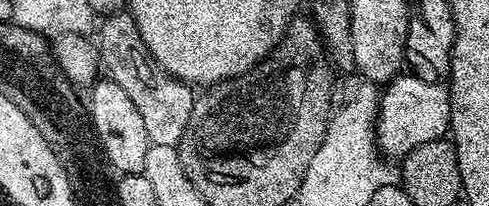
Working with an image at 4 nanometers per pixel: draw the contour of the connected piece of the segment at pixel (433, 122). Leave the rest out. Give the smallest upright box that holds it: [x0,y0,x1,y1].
[376,75,452,159]

